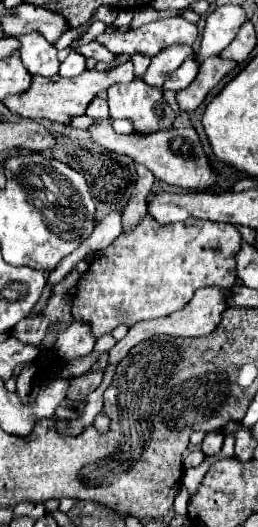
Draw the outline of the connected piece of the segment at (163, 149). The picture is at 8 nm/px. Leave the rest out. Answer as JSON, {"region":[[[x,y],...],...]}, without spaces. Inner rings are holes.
{"region":[[[106,117],[106,119],[94,119],[94,125],[88,127],[88,133],[90,133],[92,141],[96,141],[98,145],[106,147],[112,153],[132,157],[136,163],[150,169],[156,179],[160,179],[168,185],[176,185],[184,191],[192,191],[192,189],[206,189],[216,181],[216,175],[212,173],[208,157],[200,145],[198,133],[192,127],[154,131],[148,135],[142,135],[142,133],[120,135],[112,129],[112,119]]]}

